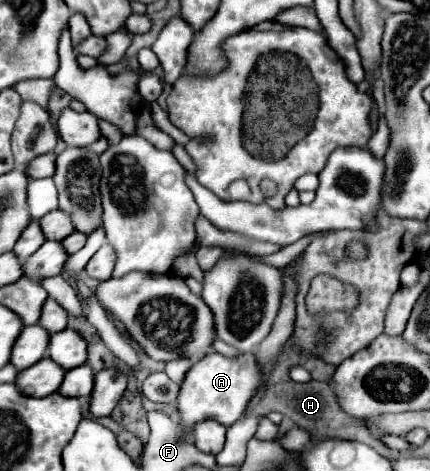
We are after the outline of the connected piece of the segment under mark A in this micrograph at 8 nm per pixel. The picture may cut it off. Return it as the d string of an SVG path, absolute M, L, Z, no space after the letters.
M211 352L187 372L185 382L181 384L177 400L181 424L185 428L193 428L193 424L201 420L217 420L229 427L245 416L251 398L259 392L261 386L261 364L257 364L257 358L253 354L237 354L233 358L227 358L223 354Z

